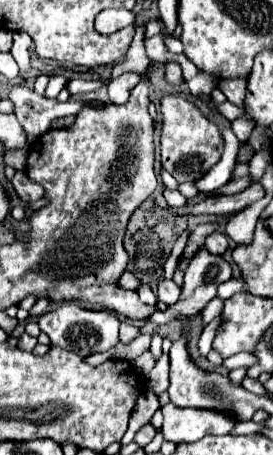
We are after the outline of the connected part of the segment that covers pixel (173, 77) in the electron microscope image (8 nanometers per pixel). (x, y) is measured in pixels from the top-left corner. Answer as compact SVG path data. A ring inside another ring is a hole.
M167 63L167 67L165 67L165 77L167 77L167 81L169 83L181 83L183 81L183 75L181 75L181 67L179 67L179 63Z

